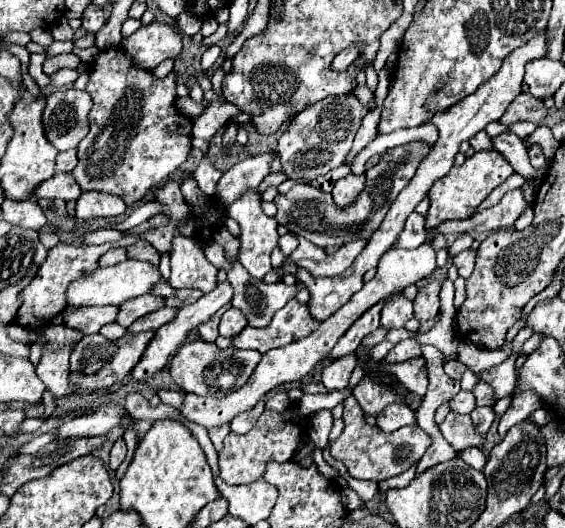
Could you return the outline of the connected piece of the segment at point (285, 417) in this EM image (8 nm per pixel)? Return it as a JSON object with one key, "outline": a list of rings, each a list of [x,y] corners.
{"outline":[[[295,404],[281,414],[265,410],[261,414],[257,426],[253,426],[247,434],[243,434],[243,436],[229,434],[225,438],[223,450],[219,454],[219,470],[221,470],[223,482],[227,482],[227,484],[251,484],[251,482],[257,482],[263,478],[265,464],[269,460],[277,460],[277,462],[291,460],[293,450],[295,450],[295,418],[297,418]]]}

